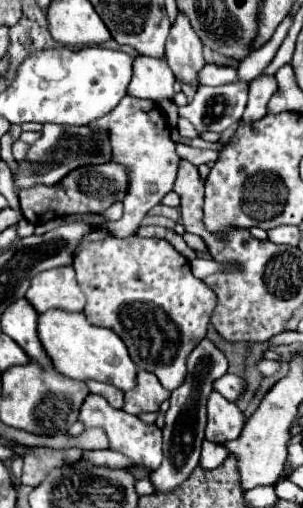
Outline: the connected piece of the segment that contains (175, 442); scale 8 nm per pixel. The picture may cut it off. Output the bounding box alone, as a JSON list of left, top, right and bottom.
[150,338,228,492]

